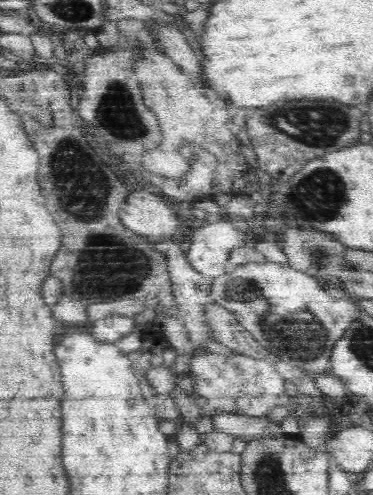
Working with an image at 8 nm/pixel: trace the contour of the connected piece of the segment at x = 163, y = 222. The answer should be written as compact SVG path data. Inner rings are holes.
M134 192L124 201L119 212L123 223L134 232L145 235L151 242L170 238L182 224L176 210L172 210L160 195Z

